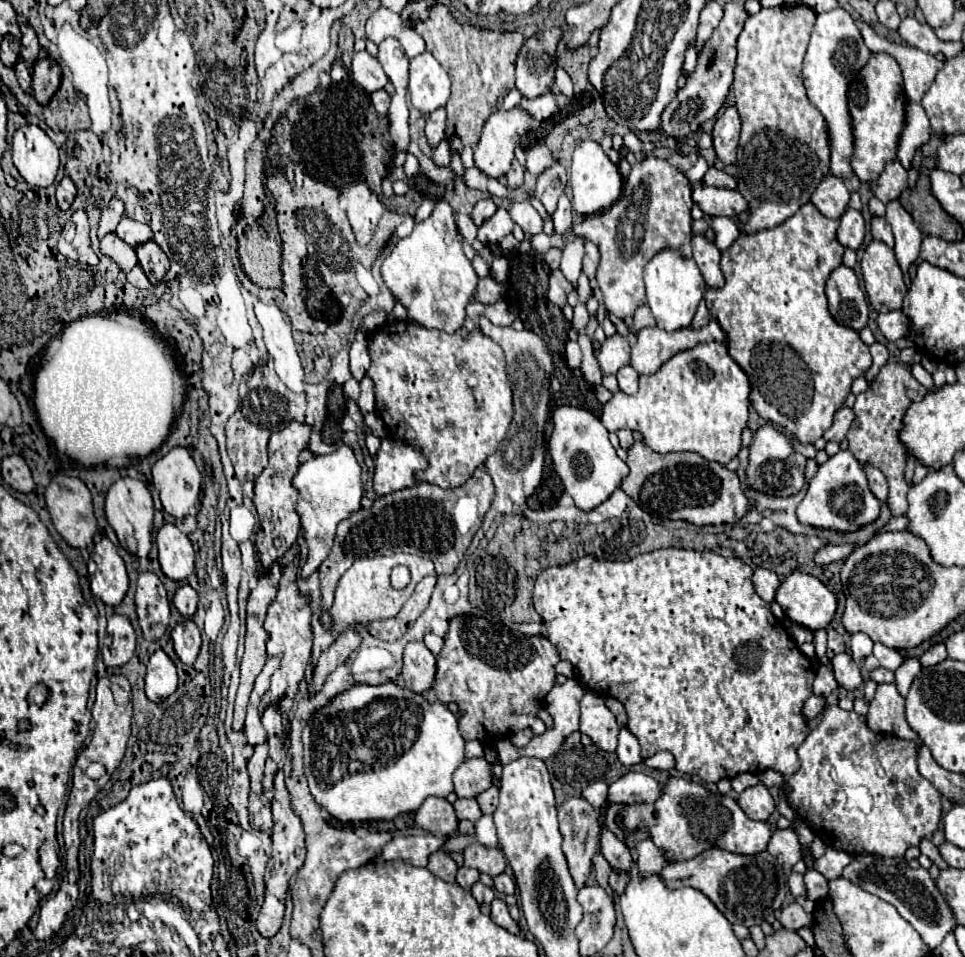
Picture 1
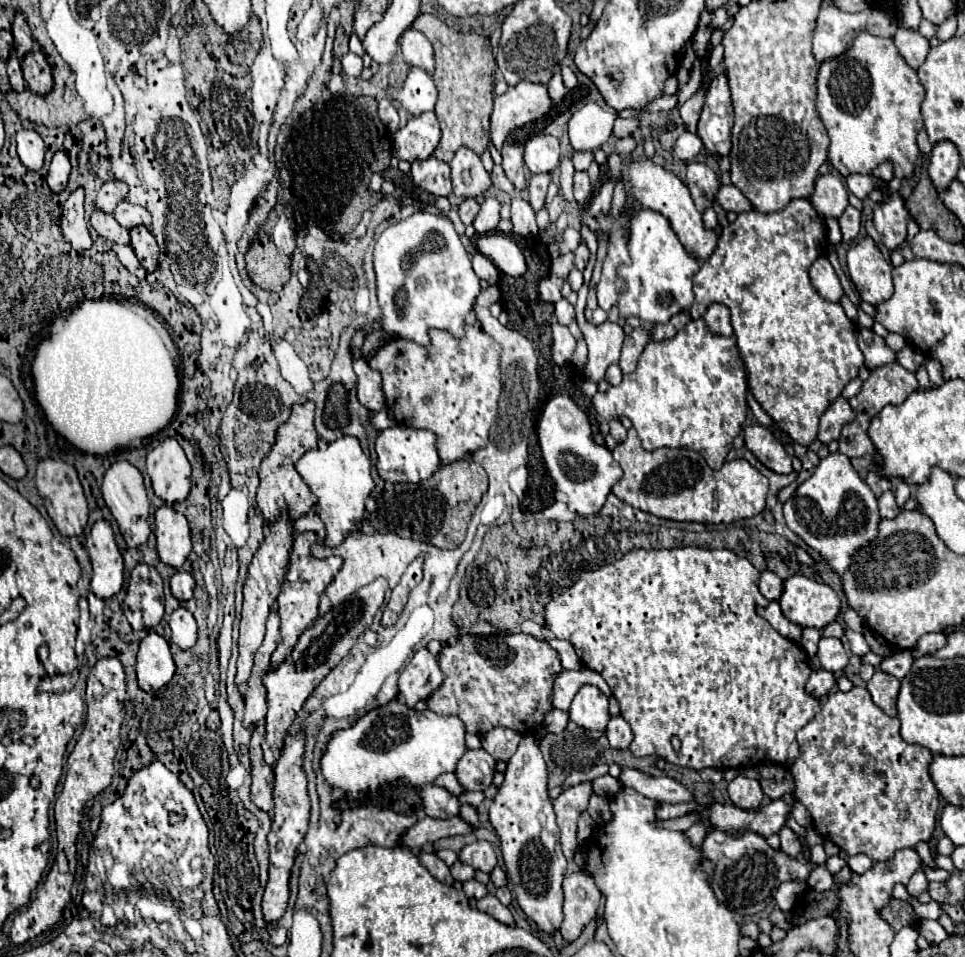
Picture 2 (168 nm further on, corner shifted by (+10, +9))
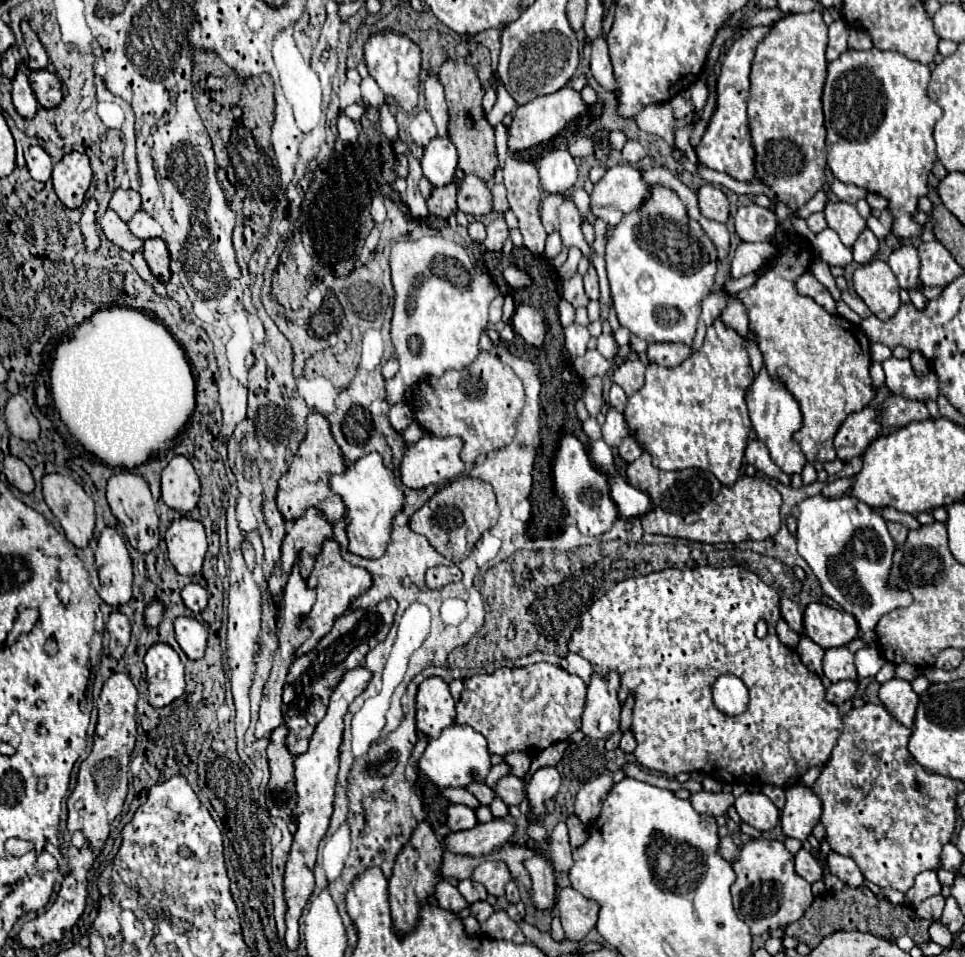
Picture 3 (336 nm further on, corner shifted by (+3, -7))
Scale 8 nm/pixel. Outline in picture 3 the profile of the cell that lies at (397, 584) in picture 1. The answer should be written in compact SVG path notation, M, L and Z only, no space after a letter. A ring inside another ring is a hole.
M388 598L372 608L358 608L348 610L334 620L334 628L318 642L314 650L302 654L294 660L288 680L284 686L284 724L288 728L288 748L292 754L300 756L308 750L310 736L316 724L324 718L328 708L328 698L342 676L364 662L366 654L376 648L388 634L392 620L396 614L396 600Z

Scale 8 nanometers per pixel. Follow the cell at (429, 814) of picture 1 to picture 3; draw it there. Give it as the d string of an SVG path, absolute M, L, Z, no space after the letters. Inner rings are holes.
M452 804L448 808L448 828L452 832L458 832L458 830L470 830L478 824L478 818L474 814L472 808L464 806L464 804Z

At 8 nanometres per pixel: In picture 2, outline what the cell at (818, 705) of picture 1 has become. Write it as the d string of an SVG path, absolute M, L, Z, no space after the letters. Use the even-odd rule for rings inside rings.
M815 670L811 672L807 684L805 684L805 692L811 694L813 698L823 698L835 684L835 678L831 672L825 670Z

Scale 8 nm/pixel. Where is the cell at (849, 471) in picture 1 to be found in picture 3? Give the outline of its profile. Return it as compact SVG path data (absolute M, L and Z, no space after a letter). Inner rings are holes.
M818 494L802 500L798 508L798 554L816 574L824 594L838 602L842 610L854 614L862 632L860 638L872 642L874 628L886 612L912 604L912 594L908 590L890 584L896 544L886 530L884 518L850 494L838 500Z

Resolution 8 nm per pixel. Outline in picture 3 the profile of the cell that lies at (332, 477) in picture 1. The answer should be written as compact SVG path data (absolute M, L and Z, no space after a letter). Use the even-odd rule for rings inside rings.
M372 452L360 458L356 464L348 466L344 474L330 476L330 486L336 494L342 496L348 514L348 550L362 558L380 558L386 554L390 544L392 520L404 506L404 492L396 486L394 474L384 466L384 460L378 452Z

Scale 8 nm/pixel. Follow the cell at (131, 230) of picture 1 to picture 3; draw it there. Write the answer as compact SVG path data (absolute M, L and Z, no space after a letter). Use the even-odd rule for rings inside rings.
M144 210L136 212L132 216L132 220L128 222L128 228L132 234L136 234L140 240L148 240L148 238L156 238L162 236L162 226Z

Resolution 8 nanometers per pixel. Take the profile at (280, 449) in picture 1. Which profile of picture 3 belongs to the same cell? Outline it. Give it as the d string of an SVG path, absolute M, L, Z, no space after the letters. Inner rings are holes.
M310 414L308 416L308 436L302 442L302 446L298 448L298 454L294 456L294 462L292 462L288 474L284 474L280 478L278 504L280 504L280 512L284 512L284 518L286 520L296 520L308 508L314 506L314 508L320 508L330 522L342 520L346 516L346 506L344 506L342 498L332 492L328 478L332 474L344 472L346 468L348 466L344 462L340 446L336 444L336 440L330 432L330 422L320 414Z

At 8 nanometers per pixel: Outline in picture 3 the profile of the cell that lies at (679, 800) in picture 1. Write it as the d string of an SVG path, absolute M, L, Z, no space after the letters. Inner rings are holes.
M796 784L786 790L786 806L782 810L782 832L786 836L806 840L822 814L822 800L812 788Z

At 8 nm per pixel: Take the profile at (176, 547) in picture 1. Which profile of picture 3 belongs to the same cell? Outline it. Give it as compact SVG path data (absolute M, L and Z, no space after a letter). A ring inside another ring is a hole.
M178 518L170 524L166 532L166 546L168 546L168 558L182 576L194 576L200 572L208 540L202 522L194 518Z

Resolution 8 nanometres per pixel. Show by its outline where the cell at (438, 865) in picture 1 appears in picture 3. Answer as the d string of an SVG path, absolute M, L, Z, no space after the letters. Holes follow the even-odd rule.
M444 878L438 882L434 896L436 896L436 902L438 902L440 908L450 910L450 912L454 912L454 914L462 912L462 910L468 906L468 902L460 896L458 888L454 888L454 886L452 886L448 880L444 880Z

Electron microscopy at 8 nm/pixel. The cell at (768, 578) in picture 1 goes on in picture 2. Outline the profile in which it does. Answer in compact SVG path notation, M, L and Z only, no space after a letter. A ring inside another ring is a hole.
M769 570L761 572L759 590L761 590L761 594L767 600L779 600L779 596L781 596L781 584L783 584L783 580L775 572L769 572Z

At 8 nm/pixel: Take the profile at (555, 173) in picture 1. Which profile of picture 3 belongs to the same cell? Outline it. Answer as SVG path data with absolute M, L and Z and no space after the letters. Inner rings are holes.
M548 194L544 200L542 200L542 224L546 228L546 232L554 232L558 228L558 206L562 204L564 196L560 194Z

